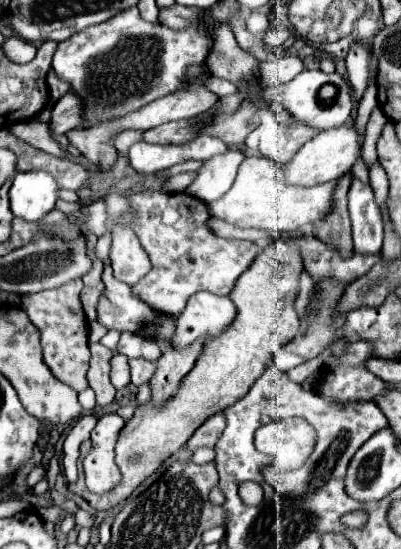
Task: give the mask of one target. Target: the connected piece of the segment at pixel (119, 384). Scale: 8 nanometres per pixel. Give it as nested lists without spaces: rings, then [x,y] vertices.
[[[113,354],[111,356],[111,384],[121,390],[129,384],[129,368],[127,368],[127,356]]]

